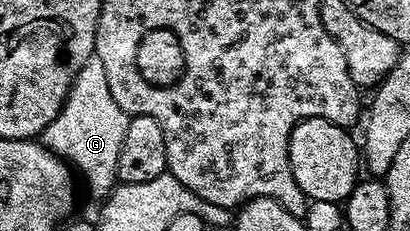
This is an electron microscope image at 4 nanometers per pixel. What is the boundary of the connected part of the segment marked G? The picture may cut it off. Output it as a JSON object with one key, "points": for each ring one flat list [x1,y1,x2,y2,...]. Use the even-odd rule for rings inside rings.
{"points":[[92,57,81,65,67,100,63,102,57,117,53,117,53,121,44,129,41,142,54,155,66,160,78,174,80,171,93,194,107,197,117,179,117,161,121,157,128,118,121,105,113,101,109,80,105,78,105,65]]}

